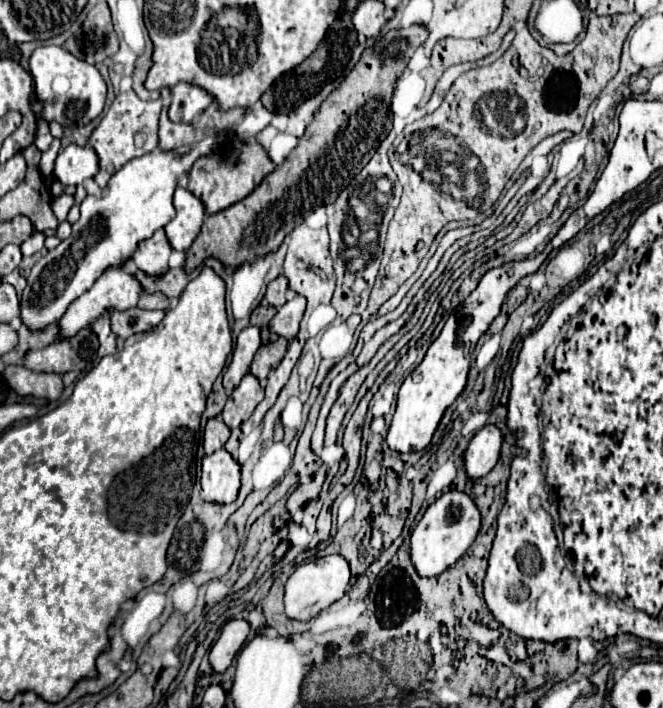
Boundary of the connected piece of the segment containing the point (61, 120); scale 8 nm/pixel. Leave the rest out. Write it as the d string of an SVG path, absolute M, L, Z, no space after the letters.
M62 46L38 48L30 58L30 74L34 80L36 98L44 102L42 118L48 122L56 120L60 126L80 128L86 126L90 120L94 120L104 108L106 82L102 74L96 70L96 66L78 60Z

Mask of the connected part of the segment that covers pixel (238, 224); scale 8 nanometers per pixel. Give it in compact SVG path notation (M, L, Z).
M408 26L390 30L376 40L372 48L366 48L342 84L320 104L314 120L306 126L304 136L286 160L278 164L276 170L266 176L250 196L246 196L246 200L238 200L238 204L204 218L198 238L188 248L184 268L192 272L208 256L220 258L228 268L238 268L244 262L254 260L258 254L278 250L284 236L298 224L298 216L306 216L314 210L316 200L322 200L322 206L334 202L338 192L342 192L342 188L346 188L370 162L380 142L392 130L390 94L394 82L404 72L414 50L424 44L426 38L428 32L424 26Z

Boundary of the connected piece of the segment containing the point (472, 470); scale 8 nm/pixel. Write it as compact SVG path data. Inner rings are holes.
M494 424L480 428L468 442L464 450L464 470L466 476L478 480L486 476L498 462L502 448L502 434Z

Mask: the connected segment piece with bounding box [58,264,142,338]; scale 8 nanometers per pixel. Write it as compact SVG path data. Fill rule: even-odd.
M122 264L122 266L118 266L118 268L108 268L108 270L96 280L96 284L94 284L86 294L82 294L78 300L74 300L74 302L70 304L70 308L66 310L66 314L64 314L62 320L58 322L58 324L60 324L60 334L62 334L64 338L70 338L70 336L74 336L80 328L92 326L98 316L108 314L112 308L118 308L118 310L134 308L134 306L138 304L140 294L142 294L142 286L140 286L136 274L126 272L126 264Z

